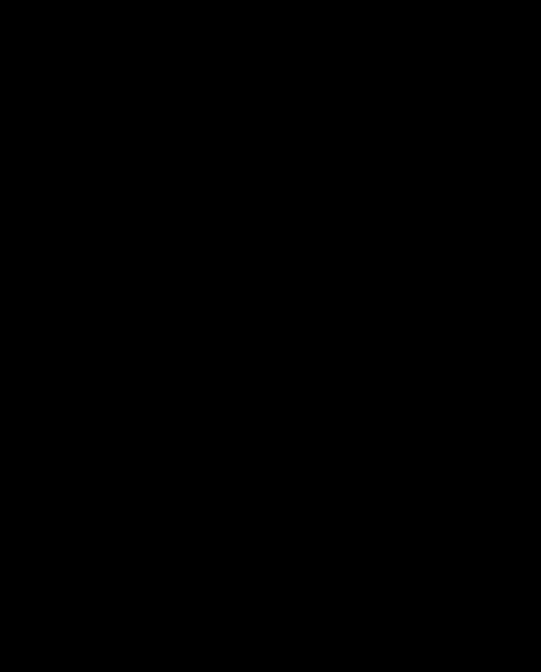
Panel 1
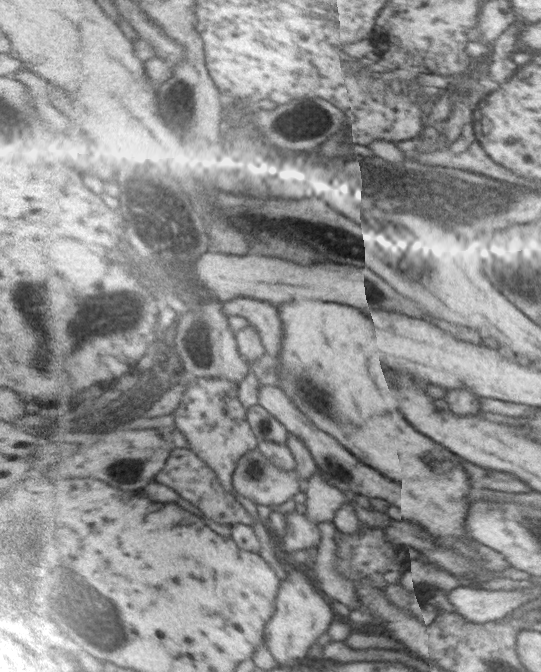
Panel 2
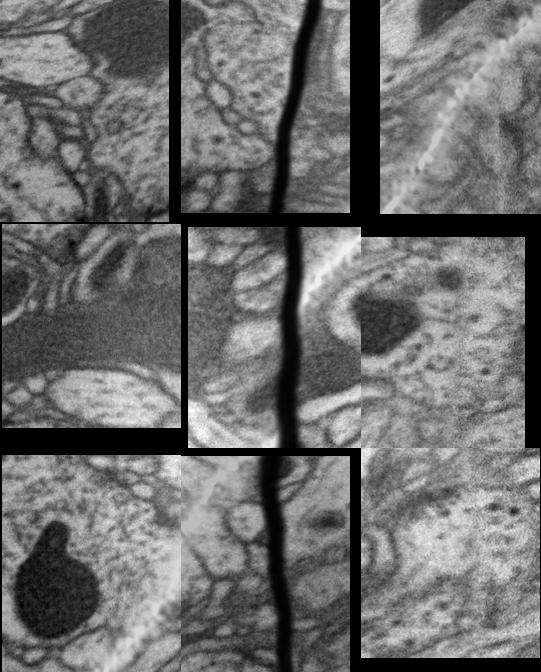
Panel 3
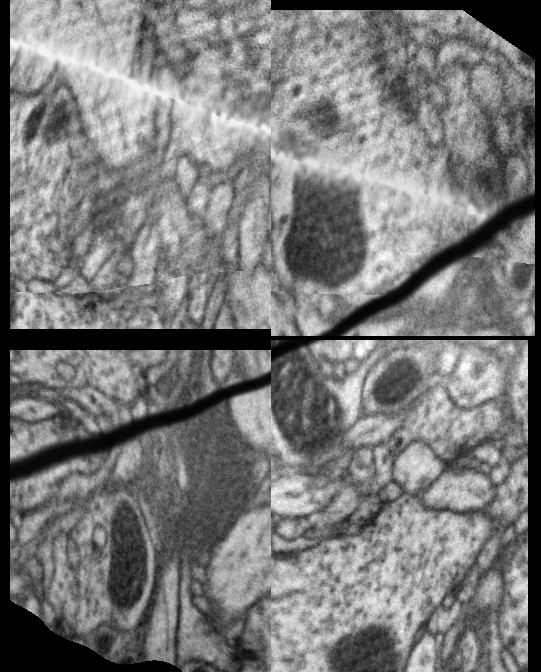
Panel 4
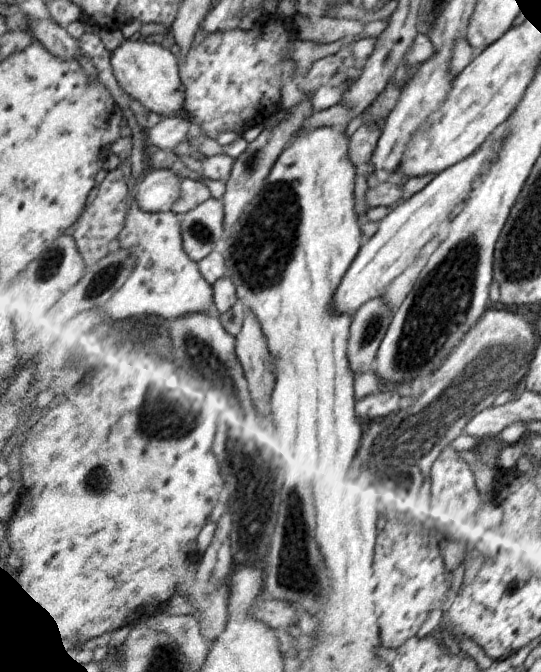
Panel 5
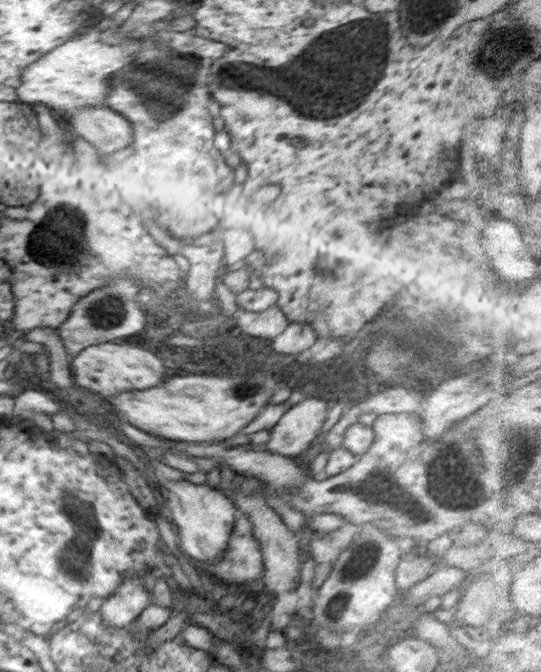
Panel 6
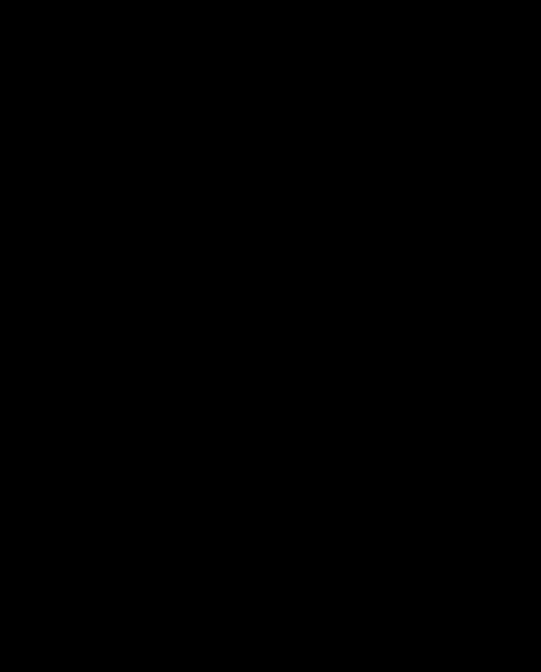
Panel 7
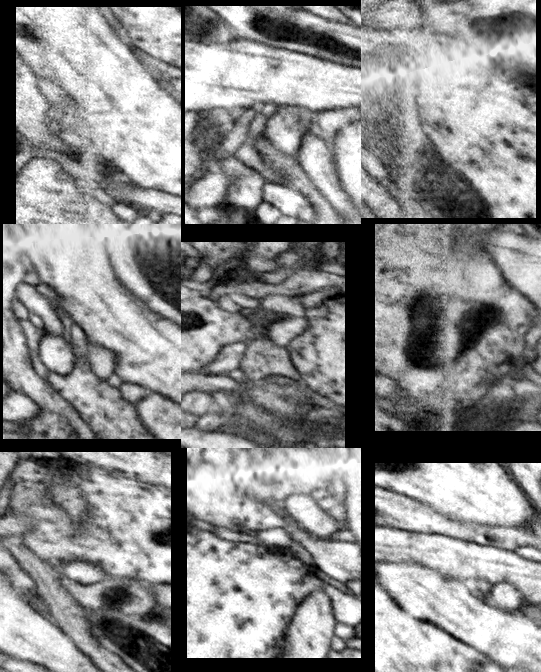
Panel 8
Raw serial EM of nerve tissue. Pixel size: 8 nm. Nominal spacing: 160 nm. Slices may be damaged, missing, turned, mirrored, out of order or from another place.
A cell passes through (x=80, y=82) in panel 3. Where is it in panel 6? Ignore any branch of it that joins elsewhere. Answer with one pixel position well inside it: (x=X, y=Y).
(x=102, y=127)

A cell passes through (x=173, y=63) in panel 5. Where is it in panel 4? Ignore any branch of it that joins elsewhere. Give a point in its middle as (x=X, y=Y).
(x=464, y=490)

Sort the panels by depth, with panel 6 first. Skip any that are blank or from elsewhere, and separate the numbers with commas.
6, 3, 4, 5, 2, 8

